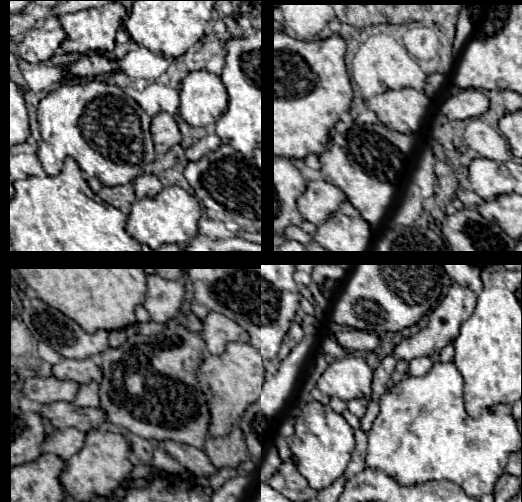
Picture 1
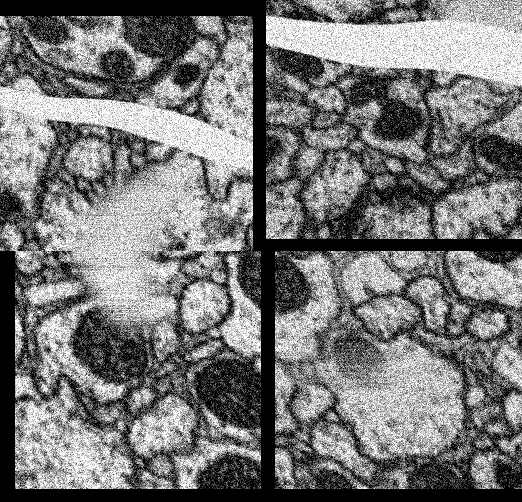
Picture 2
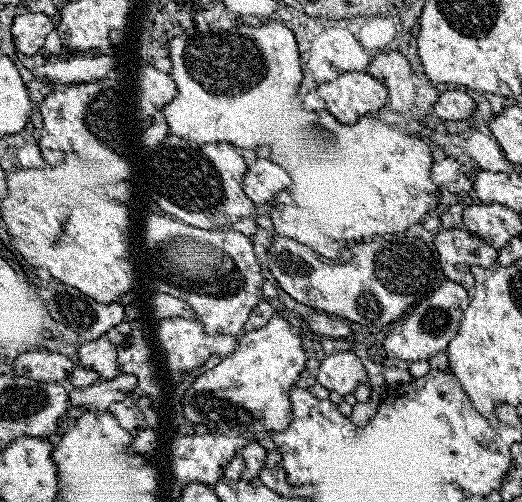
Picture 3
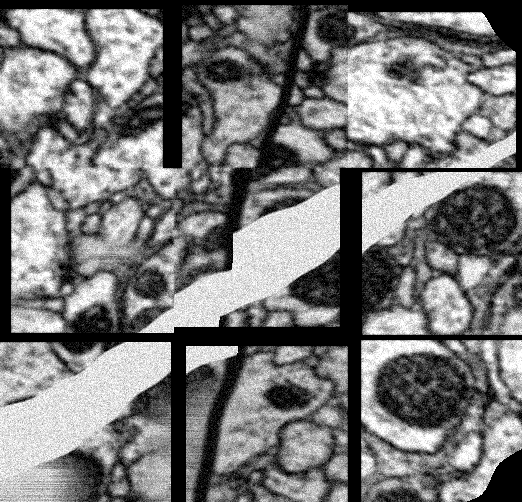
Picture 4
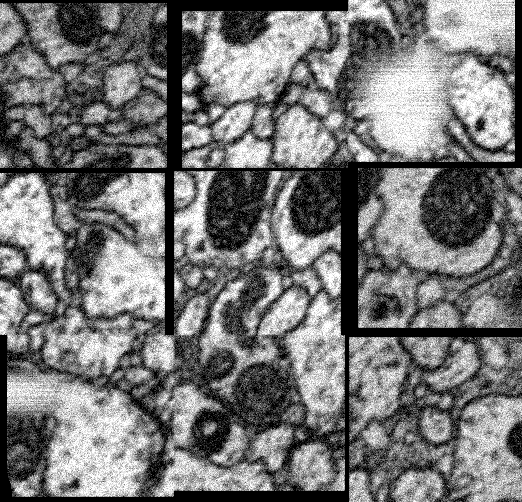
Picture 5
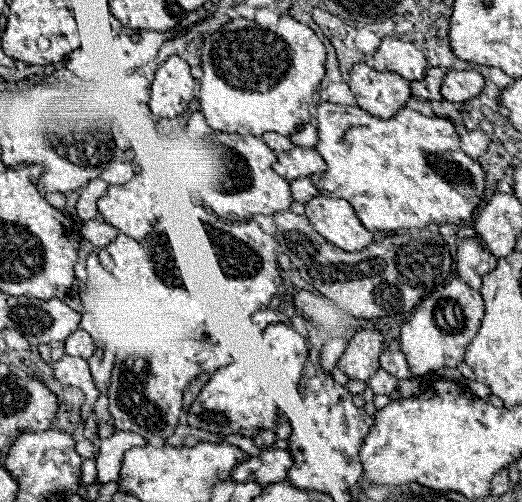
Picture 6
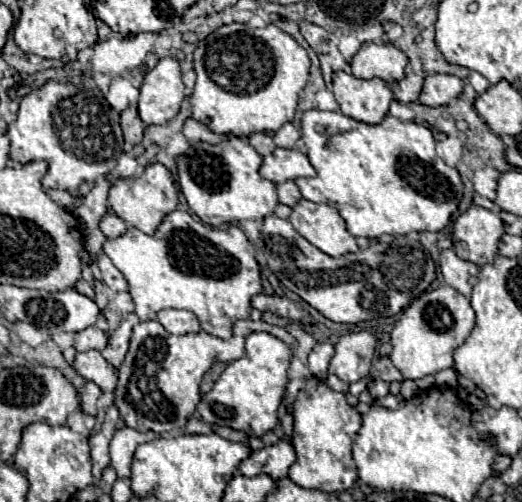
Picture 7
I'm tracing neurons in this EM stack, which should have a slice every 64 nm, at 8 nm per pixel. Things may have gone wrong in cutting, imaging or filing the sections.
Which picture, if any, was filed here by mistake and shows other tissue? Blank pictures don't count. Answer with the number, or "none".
none

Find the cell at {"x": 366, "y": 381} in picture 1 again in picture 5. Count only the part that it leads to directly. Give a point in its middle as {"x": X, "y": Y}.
{"x": 162, "y": 352}

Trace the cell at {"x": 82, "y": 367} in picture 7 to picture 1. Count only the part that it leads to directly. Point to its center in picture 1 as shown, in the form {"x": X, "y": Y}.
{"x": 82, "y": 372}

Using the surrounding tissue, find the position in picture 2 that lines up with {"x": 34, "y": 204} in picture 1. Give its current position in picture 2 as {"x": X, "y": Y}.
{"x": 32, "y": 427}

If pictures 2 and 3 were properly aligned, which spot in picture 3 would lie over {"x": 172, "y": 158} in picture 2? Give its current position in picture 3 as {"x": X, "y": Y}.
{"x": 431, "y": 374}

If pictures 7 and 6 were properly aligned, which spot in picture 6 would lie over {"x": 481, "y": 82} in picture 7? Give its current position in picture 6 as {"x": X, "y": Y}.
{"x": 498, "y": 74}

